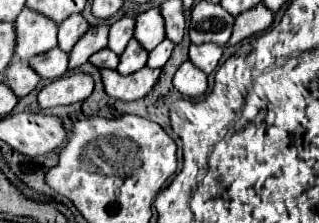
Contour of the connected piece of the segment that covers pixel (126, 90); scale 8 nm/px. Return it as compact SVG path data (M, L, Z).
M101 69L101 81L105 87L105 93L119 101L135 101L139 97L145 97L155 81L159 79L161 69L139 69L131 75L119 75L111 69Z

